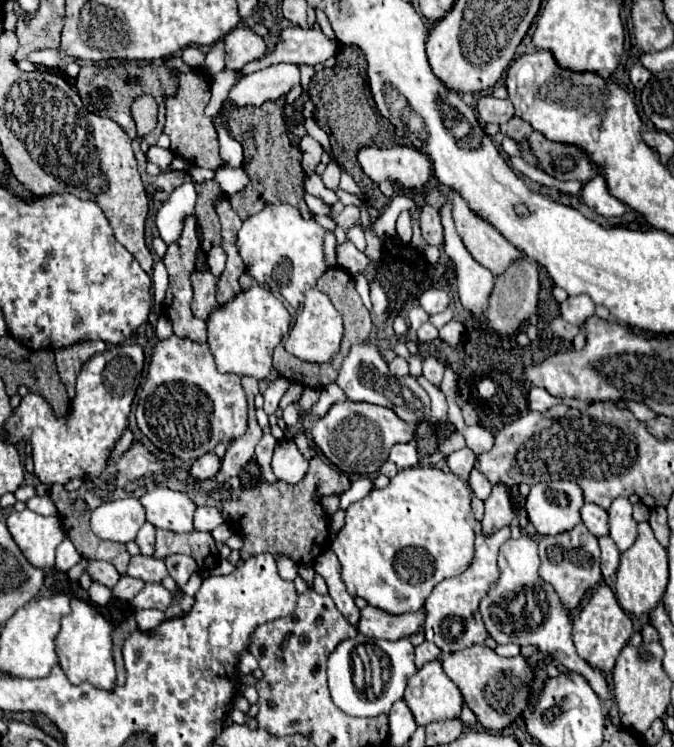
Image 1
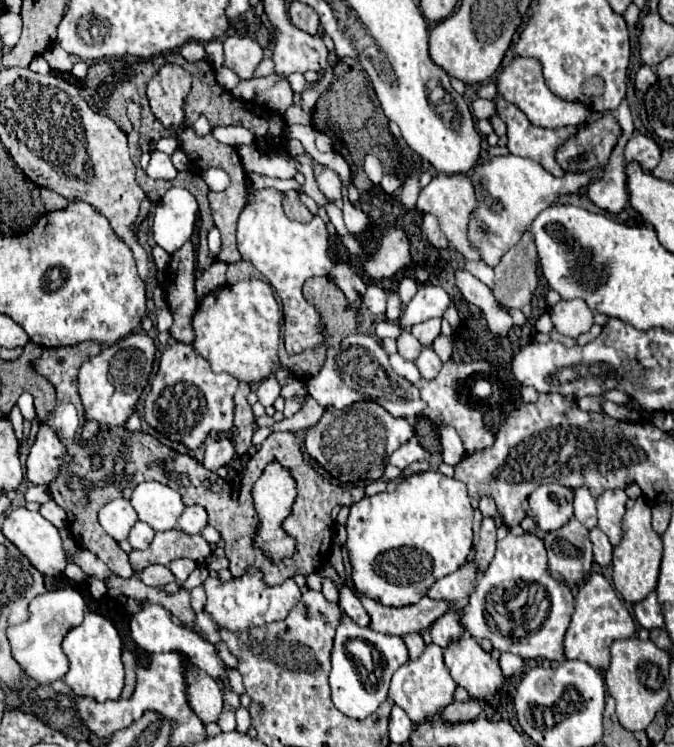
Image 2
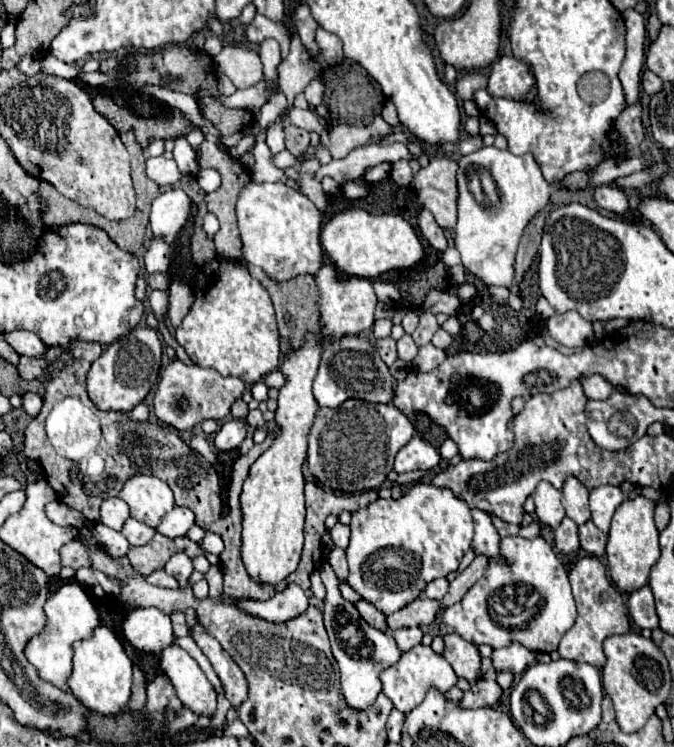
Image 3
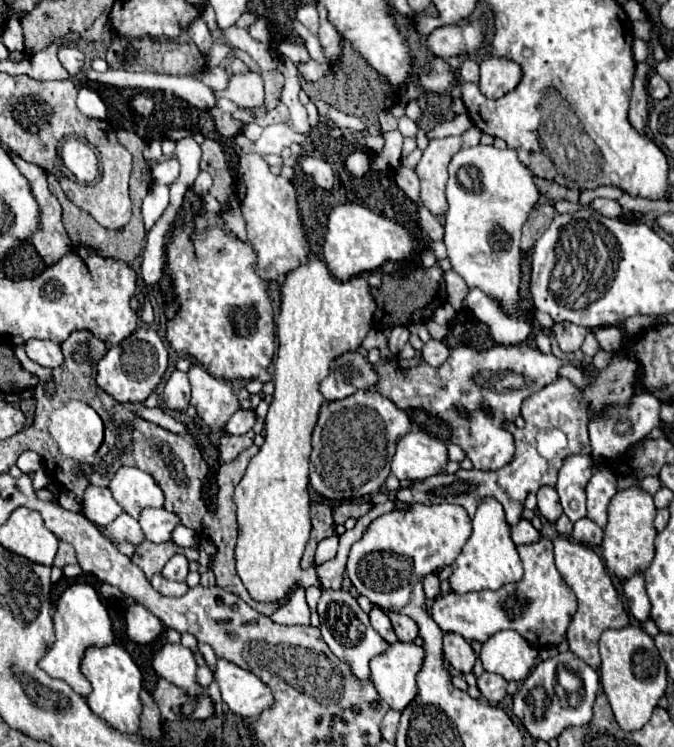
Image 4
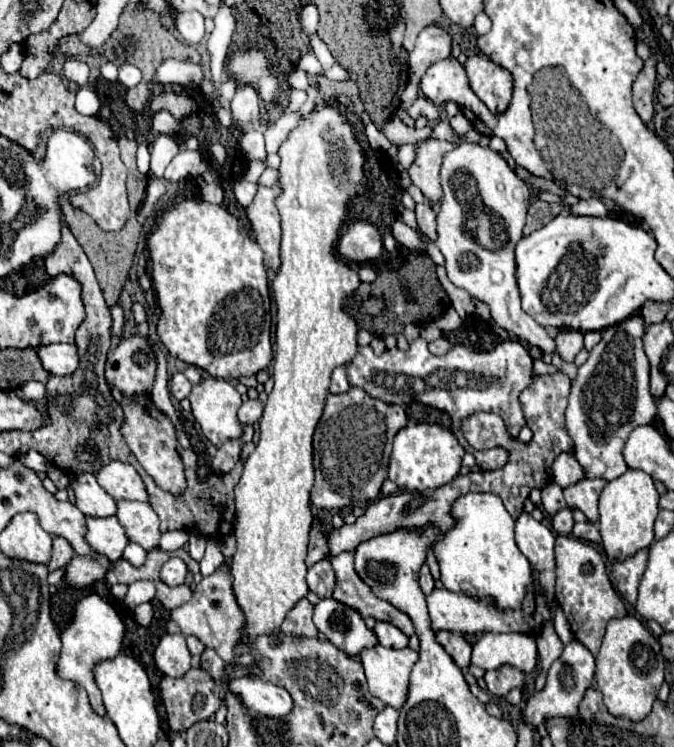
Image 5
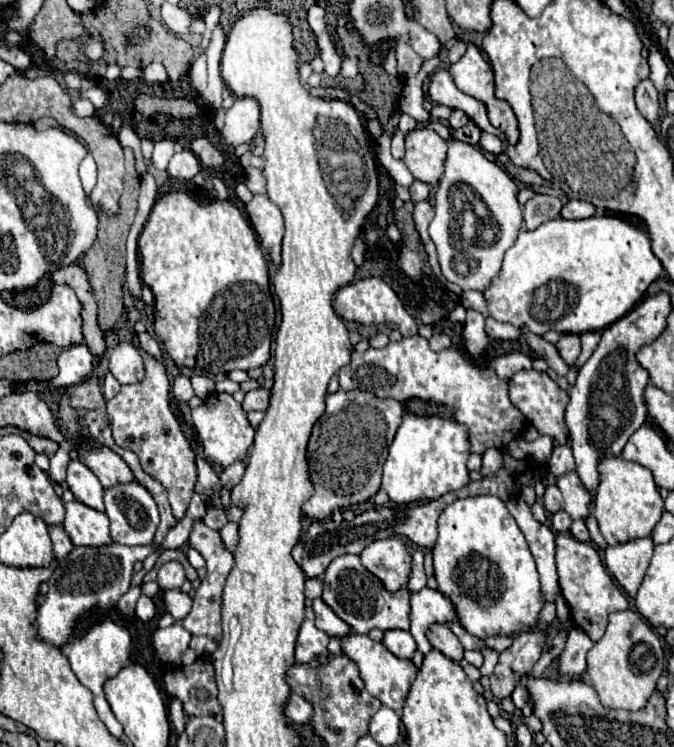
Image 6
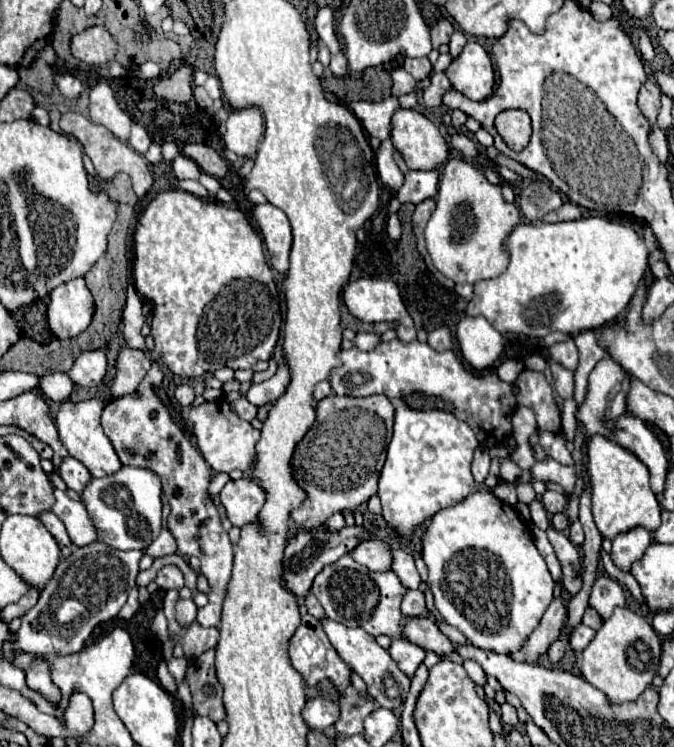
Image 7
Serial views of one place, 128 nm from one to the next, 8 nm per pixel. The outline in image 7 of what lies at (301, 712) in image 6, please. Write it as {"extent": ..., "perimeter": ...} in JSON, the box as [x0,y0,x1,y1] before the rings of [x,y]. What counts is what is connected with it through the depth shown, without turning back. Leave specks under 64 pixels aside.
{"extent":[302,698,340,730],"perimeter":[[[314,698],[314,700],[306,702],[302,716],[310,728],[328,730],[336,724],[336,720],[340,716],[340,706],[328,698]]]}

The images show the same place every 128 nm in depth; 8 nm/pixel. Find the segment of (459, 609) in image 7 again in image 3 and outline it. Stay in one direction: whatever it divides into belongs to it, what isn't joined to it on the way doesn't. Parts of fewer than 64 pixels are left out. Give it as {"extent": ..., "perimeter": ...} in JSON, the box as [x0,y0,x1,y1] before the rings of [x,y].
{"extent":[472,508,502,562],"perimeter":[[[478,508],[472,510],[476,534],[472,540],[472,550],[476,556],[486,556],[488,562],[502,560],[500,556],[500,534],[496,532],[496,526],[490,520],[488,512],[482,512]]]}

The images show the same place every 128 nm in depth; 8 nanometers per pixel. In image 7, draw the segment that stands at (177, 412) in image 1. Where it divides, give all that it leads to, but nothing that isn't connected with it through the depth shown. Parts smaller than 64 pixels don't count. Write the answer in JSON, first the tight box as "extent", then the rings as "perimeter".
{"extent":[176,384,194,406],"perimeter":[[[180,384],[180,386],[176,388],[176,400],[178,400],[182,406],[192,406],[192,402],[194,402],[194,390],[192,390],[192,386]]]}

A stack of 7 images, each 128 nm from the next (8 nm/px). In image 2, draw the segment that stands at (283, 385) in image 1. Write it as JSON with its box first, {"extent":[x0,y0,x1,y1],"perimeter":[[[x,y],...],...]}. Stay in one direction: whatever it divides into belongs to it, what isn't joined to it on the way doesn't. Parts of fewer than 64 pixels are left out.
{"extent":[256,376,280,406],"perimeter":[[[270,376],[258,386],[256,394],[258,394],[258,402],[262,406],[272,406],[274,400],[280,396],[280,384],[274,380],[274,376]]]}

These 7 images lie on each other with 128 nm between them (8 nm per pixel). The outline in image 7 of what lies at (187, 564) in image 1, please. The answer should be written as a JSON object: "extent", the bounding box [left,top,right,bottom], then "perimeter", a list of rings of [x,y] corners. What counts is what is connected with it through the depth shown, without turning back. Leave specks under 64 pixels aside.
{"extent":[156,566,184,590],"perimeter":[[[164,566],[158,576],[156,576],[156,584],[162,588],[162,590],[180,590],[184,586],[184,580],[182,580],[182,572],[176,568],[176,566]]]}

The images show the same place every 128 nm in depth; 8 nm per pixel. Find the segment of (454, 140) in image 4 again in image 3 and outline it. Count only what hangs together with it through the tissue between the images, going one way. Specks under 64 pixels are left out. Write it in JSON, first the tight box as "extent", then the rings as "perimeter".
{"extent":[414,156,458,230],"perimeter":[[[432,156],[426,168],[420,168],[414,178],[418,200],[432,212],[436,224],[444,230],[456,226],[456,170],[458,164],[448,156]]]}

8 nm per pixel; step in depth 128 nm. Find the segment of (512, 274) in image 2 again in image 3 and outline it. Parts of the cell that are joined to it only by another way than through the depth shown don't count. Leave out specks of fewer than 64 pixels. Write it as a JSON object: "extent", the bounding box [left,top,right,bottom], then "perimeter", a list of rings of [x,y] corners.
{"extent":[510,212,546,294],"perimeter":[[[538,212],[526,226],[520,246],[518,246],[518,254],[516,254],[516,276],[514,276],[514,284],[510,288],[512,294],[518,294],[518,284],[524,276],[524,272],[530,268],[534,256],[538,254],[538,246],[544,234],[544,220],[546,220],[546,212]]]}

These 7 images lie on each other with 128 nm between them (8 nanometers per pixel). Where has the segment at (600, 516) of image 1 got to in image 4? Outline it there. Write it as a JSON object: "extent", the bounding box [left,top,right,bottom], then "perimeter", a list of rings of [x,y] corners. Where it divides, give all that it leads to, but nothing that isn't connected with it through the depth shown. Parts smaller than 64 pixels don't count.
{"extent":[556,456,594,522],"perimeter":[[[568,456],[558,472],[556,492],[560,494],[564,514],[572,522],[586,516],[584,488],[592,476],[592,468],[594,468],[592,456]]]}

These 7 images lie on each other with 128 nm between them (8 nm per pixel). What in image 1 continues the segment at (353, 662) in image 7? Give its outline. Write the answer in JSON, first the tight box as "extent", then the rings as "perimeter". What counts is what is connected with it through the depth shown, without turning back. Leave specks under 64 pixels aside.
{"extent":[404,660,464,726],"perimeter":[[[432,660],[408,678],[404,702],[416,724],[426,726],[434,720],[460,716],[464,700],[458,686],[444,674],[440,660]]]}

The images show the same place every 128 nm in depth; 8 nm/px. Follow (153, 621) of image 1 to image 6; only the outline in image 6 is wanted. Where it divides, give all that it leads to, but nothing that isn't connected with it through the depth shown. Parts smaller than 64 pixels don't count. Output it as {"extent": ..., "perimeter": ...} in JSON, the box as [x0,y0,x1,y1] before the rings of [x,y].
{"extent":[136,596,154,622],"perimeter":[[[140,596],[136,604],[136,616],[144,622],[148,622],[154,616],[154,602],[148,596]]]}

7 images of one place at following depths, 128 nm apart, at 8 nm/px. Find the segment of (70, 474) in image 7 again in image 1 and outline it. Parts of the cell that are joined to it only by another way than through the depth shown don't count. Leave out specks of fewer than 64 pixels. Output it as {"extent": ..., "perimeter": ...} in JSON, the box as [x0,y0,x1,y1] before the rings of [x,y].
{"extent":[92,498,144,542],"perimeter":[[[136,498],[114,500],[98,506],[92,512],[92,532],[102,540],[112,542],[130,542],[136,538],[138,530],[144,524],[144,508]]]}

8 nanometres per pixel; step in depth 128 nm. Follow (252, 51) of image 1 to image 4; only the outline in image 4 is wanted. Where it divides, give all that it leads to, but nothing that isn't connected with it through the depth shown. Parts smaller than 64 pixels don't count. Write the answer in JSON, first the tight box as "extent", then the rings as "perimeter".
{"extent":[224,72,264,108],"perimeter":[[[256,72],[232,76],[224,96],[230,98],[238,108],[258,108],[264,104],[264,82]]]}

